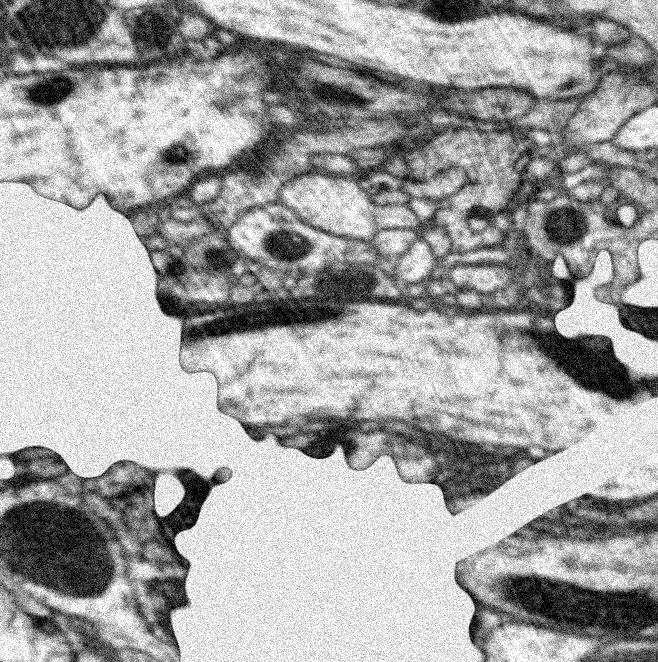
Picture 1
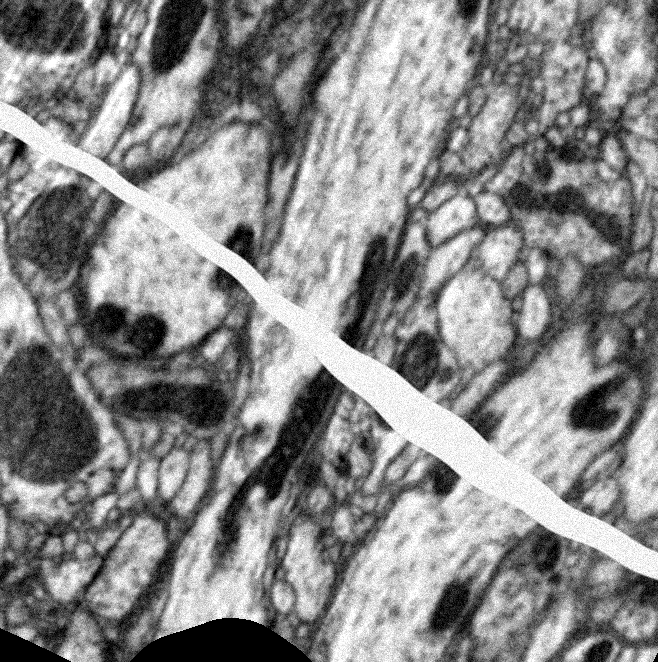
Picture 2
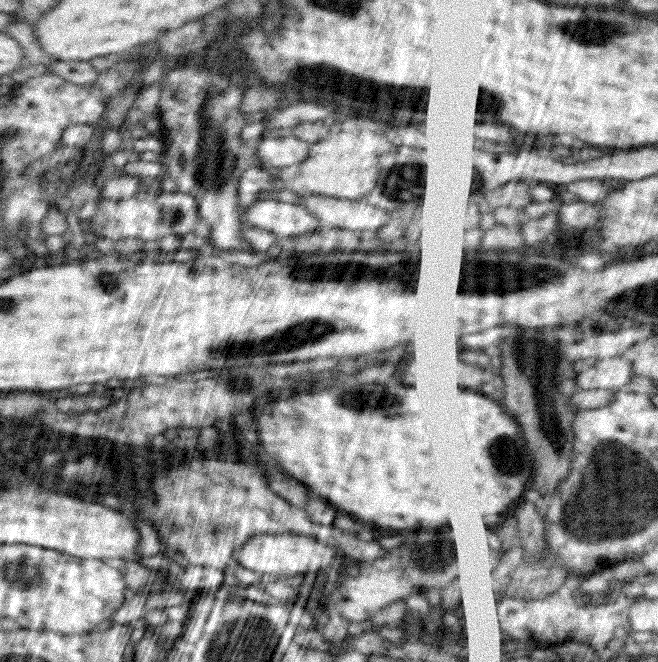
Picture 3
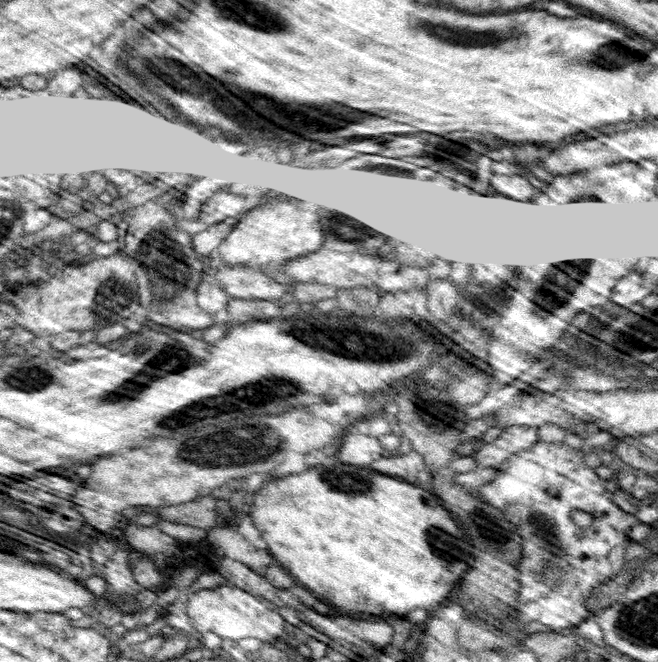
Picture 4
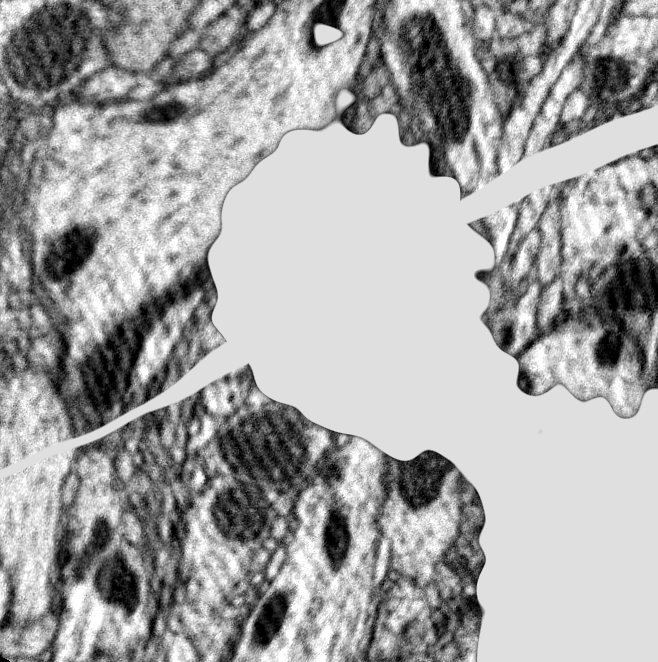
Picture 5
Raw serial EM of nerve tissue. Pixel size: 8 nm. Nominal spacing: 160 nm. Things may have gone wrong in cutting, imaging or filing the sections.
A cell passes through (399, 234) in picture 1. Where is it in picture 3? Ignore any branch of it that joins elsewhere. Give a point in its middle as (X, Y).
(341, 214)

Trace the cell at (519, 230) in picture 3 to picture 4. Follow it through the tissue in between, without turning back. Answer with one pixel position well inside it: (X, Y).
(412, 304)

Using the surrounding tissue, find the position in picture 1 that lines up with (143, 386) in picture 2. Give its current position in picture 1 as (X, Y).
(137, 484)

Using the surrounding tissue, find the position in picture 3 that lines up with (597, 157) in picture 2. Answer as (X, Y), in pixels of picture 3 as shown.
(151, 105)

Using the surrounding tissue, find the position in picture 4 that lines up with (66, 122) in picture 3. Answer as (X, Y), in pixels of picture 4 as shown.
(22, 211)

